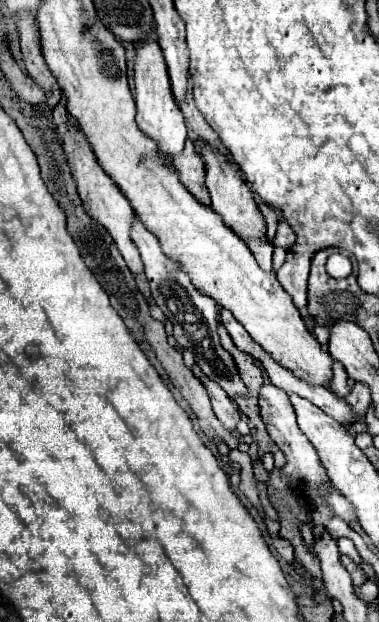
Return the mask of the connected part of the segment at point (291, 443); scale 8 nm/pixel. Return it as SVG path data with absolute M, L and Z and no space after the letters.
M266 382L260 390L260 396L258 396L258 404L260 404L260 416L266 424L266 430L270 434L270 438L276 442L276 446L284 452L286 456L286 466L284 468L274 468L270 474L268 474L268 488L276 490L276 492L294 492L294 490L302 490L304 492L304 502L308 504L316 504L316 500L324 500L324 504L330 508L330 512L338 518L342 518L346 524L356 524L358 518L356 518L356 508L348 502L348 498L344 498L336 488L334 484L330 482L328 478L328 472L326 468L322 466L314 446L308 442L308 438L300 432L298 424L296 424L296 414L294 414L294 408L288 400L288 394L280 388L276 388L274 384Z

